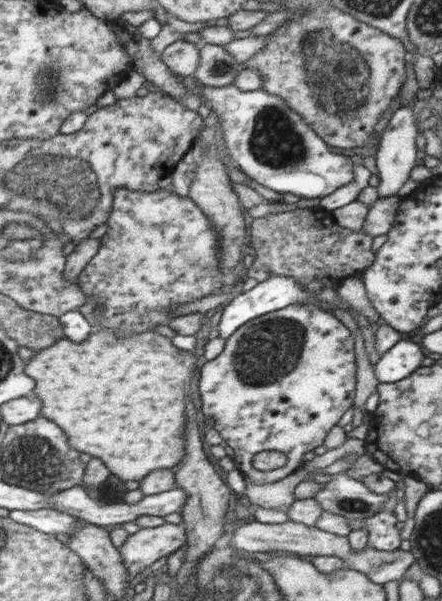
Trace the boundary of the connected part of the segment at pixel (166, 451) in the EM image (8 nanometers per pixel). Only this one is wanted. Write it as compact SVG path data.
M99 330L95 334L92 332L91 336L83 341L83 344L81 342L74 343L64 336L51 346L41 349L37 353L35 352L33 357L27 361L24 372L26 376L33 378L37 382L35 396L39 396L41 402L43 402L41 416L49 418L51 422L55 422L57 426L61 426L65 430L71 448L103 460L103 464L110 470L110 473L123 481L137 480L140 482L143 477L157 469L173 470L175 464L179 464L179 460L183 459L183 450L185 450L185 446L183 446L183 430L185 430L185 402L187 402L185 382L191 376L193 376L193 380L189 380L189 382L196 380L197 372L199 371L196 367L196 358L193 351L184 351L175 347L169 337L165 337L155 330L133 333L133 336L125 336L125 338L117 338L117 333L113 333L113 330Z

